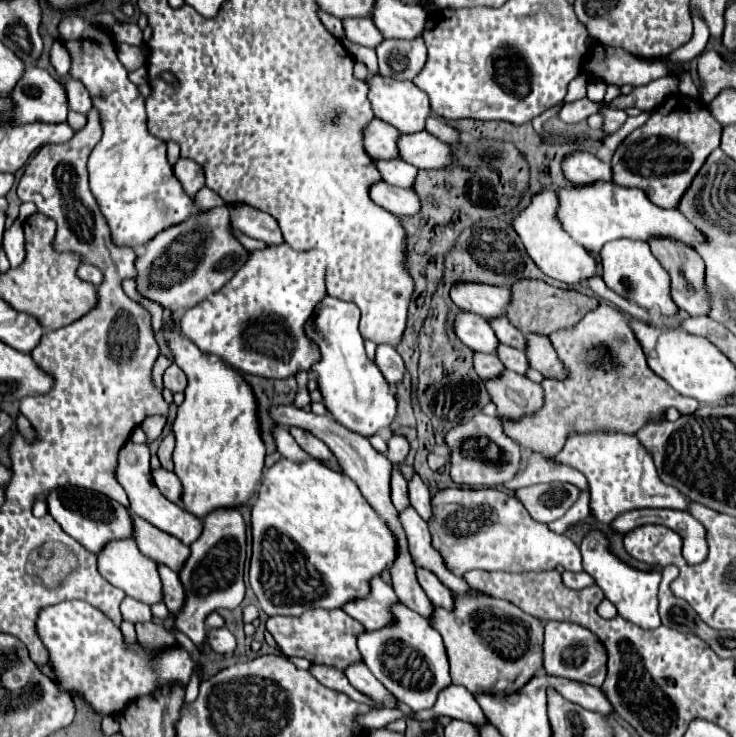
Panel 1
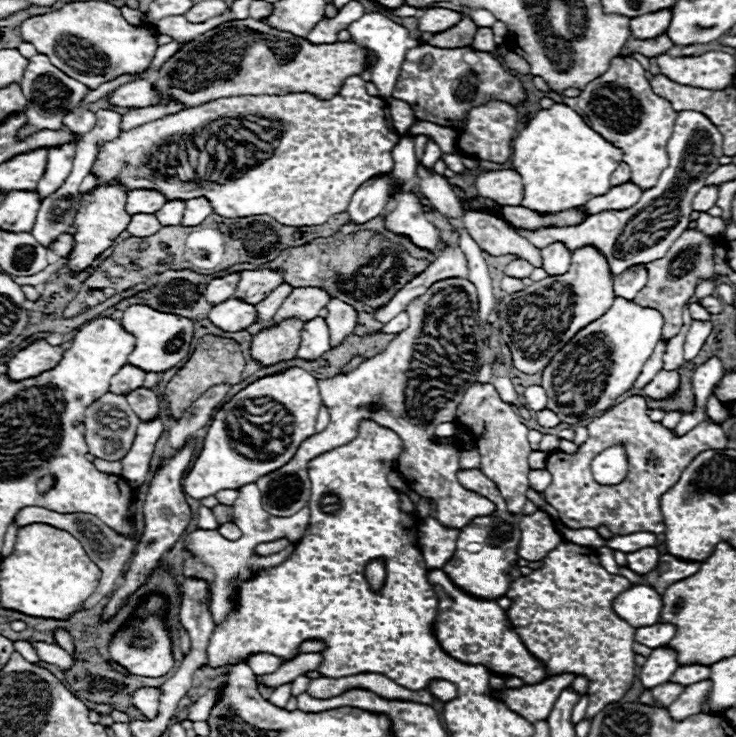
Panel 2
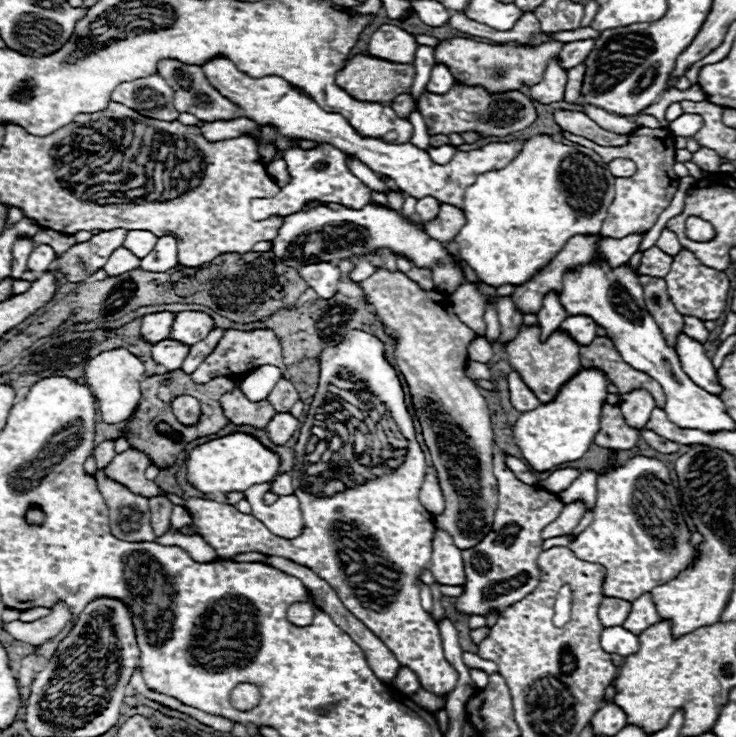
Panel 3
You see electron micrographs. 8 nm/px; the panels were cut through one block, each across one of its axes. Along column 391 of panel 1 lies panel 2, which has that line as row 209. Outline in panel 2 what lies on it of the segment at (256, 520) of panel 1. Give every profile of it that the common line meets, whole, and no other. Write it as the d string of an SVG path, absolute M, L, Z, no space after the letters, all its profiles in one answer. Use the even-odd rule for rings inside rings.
M554 104L548 110L540 110L530 124L514 138L512 142L512 166L522 176L524 198L522 206L530 208L538 214L556 214L568 208L584 206L588 200L596 196L604 196L610 190L610 174L622 162L622 152L608 144L602 136L598 136L586 122L568 106Z

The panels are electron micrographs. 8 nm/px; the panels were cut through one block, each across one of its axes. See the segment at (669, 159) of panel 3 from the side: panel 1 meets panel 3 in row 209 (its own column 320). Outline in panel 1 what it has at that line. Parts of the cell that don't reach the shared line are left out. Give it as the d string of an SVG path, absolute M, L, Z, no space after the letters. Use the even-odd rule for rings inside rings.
M308 610L302 616L270 616L266 620L266 630L278 642L280 650L286 656L300 656L312 664L324 664L344 672L348 666L362 662L356 646L358 634L364 632L364 626L344 614L344 610Z

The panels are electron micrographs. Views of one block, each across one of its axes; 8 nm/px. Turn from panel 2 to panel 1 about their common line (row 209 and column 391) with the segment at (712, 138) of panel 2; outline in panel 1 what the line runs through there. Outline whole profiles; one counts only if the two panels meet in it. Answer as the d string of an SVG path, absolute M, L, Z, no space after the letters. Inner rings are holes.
M404 604L394 606L394 616L396 616L394 626L364 632L358 636L358 650L362 654L362 660L368 666L368 670L400 702L408 704L414 712L432 708L436 704L440 690L452 684L448 674L448 656L442 638L426 618L414 614L414 610L406 608Z

